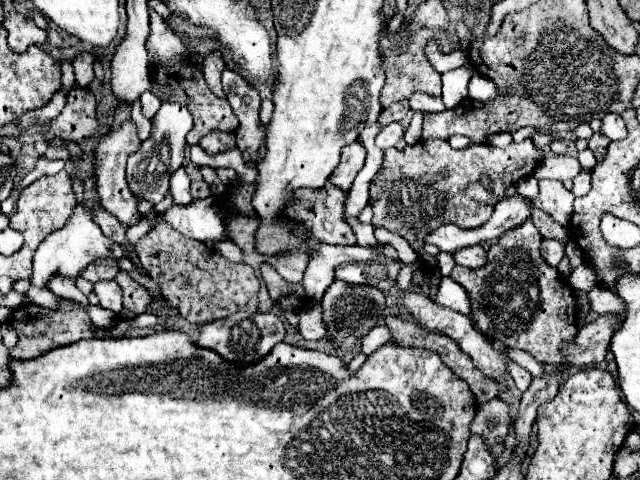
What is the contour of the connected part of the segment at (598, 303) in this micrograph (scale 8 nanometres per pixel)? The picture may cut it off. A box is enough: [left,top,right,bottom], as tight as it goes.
[587,292,623,314]

